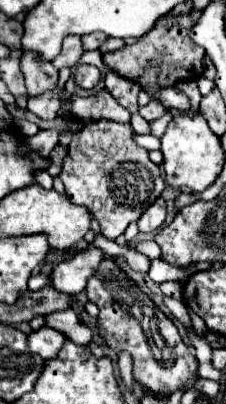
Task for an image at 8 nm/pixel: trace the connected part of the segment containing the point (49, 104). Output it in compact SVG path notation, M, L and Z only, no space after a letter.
M51 92L41 94L41 96L33 96L33 98L29 98L29 102L27 102L27 110L33 112L33 114L35 114L39 120L43 120L43 122L55 120L59 108L61 108L61 102L59 102L57 94L51 94Z

